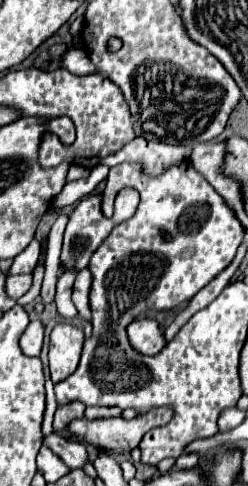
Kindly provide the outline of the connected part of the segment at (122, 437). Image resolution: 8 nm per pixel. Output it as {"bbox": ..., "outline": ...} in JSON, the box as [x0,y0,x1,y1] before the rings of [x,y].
{"bbox":[68,406,172,454],"outline":[[[168,406],[154,408],[144,416],[136,416],[132,420],[124,418],[98,418],[98,420],[74,420],[68,430],[72,436],[80,436],[86,444],[92,444],[100,452],[126,454],[132,452],[142,436],[156,428],[164,426],[172,418],[172,410]]]}

